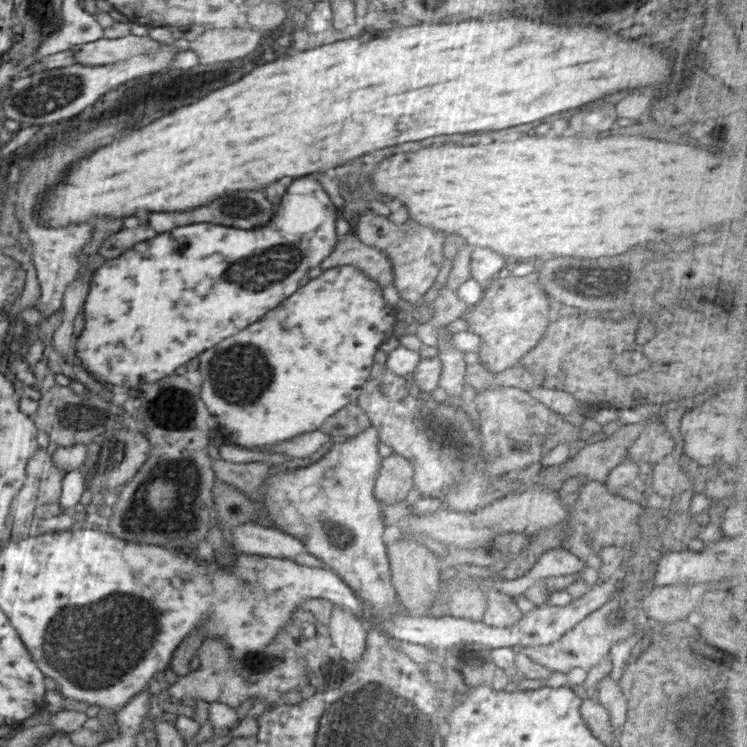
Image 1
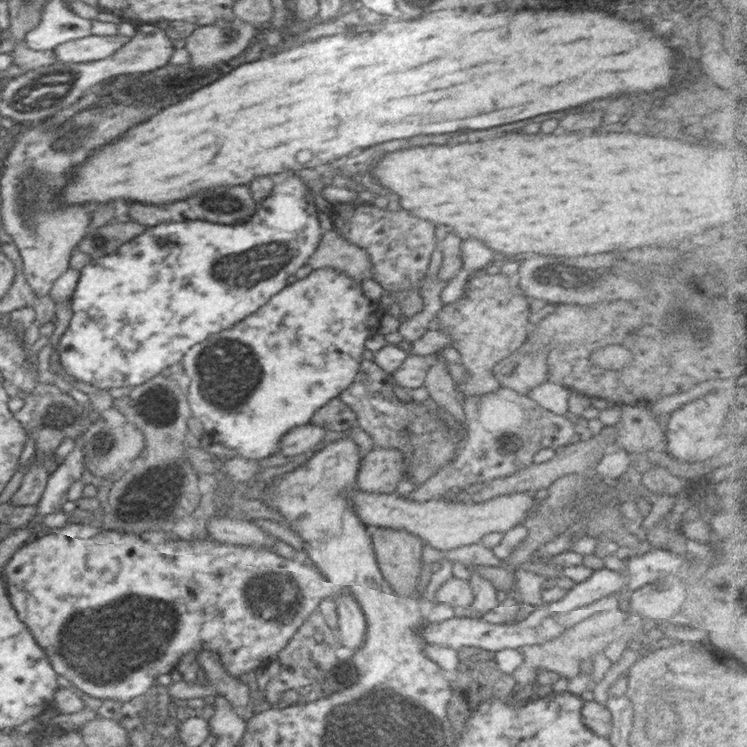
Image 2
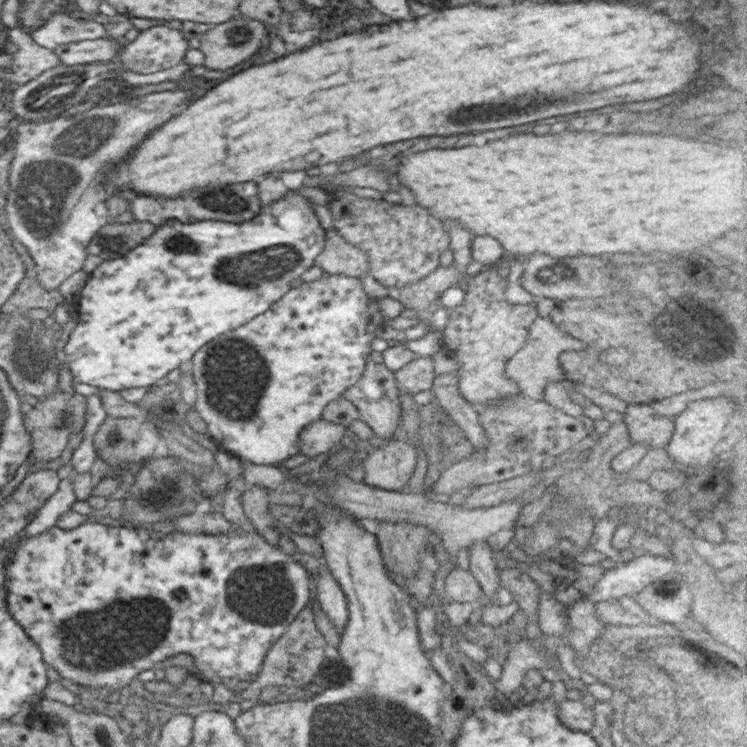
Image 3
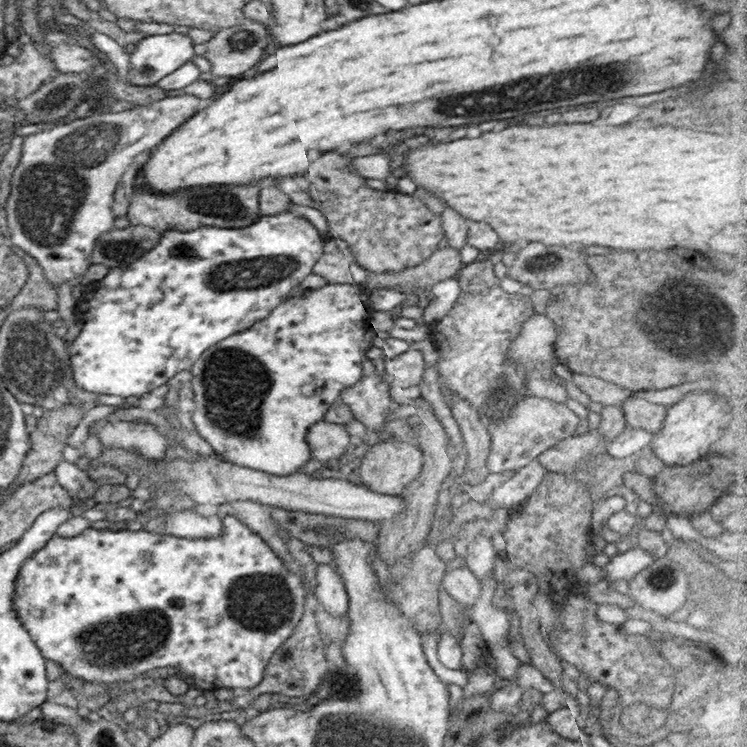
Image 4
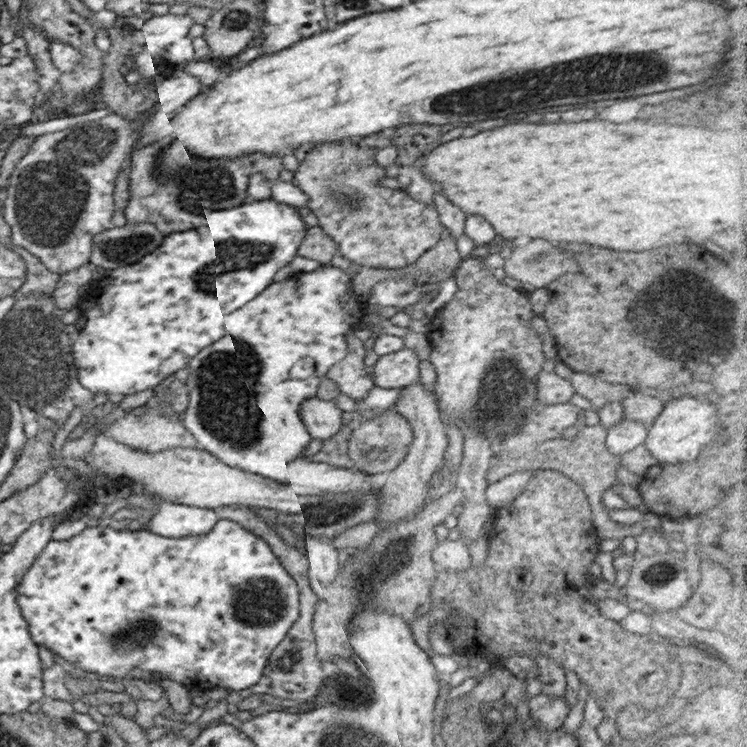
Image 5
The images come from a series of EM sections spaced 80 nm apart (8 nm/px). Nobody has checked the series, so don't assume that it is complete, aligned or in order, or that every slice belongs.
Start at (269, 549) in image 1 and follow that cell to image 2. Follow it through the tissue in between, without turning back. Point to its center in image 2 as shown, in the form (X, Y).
(236, 532)

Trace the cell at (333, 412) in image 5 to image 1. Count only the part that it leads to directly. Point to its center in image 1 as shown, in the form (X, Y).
(303, 446)

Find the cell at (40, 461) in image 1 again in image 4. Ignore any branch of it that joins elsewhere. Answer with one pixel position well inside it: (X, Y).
(8, 524)

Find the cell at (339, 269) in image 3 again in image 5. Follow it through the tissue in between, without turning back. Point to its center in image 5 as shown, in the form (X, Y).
(318, 246)

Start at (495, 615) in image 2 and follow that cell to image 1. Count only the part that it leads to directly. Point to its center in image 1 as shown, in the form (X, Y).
(503, 612)

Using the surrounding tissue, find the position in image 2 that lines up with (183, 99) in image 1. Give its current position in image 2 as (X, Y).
(172, 97)

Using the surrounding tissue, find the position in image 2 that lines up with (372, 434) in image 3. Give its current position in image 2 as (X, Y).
(361, 432)

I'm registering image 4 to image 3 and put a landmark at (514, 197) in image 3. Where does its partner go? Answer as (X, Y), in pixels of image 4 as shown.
(511, 189)

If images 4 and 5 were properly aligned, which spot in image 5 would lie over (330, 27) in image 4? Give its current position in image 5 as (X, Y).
(330, 26)

